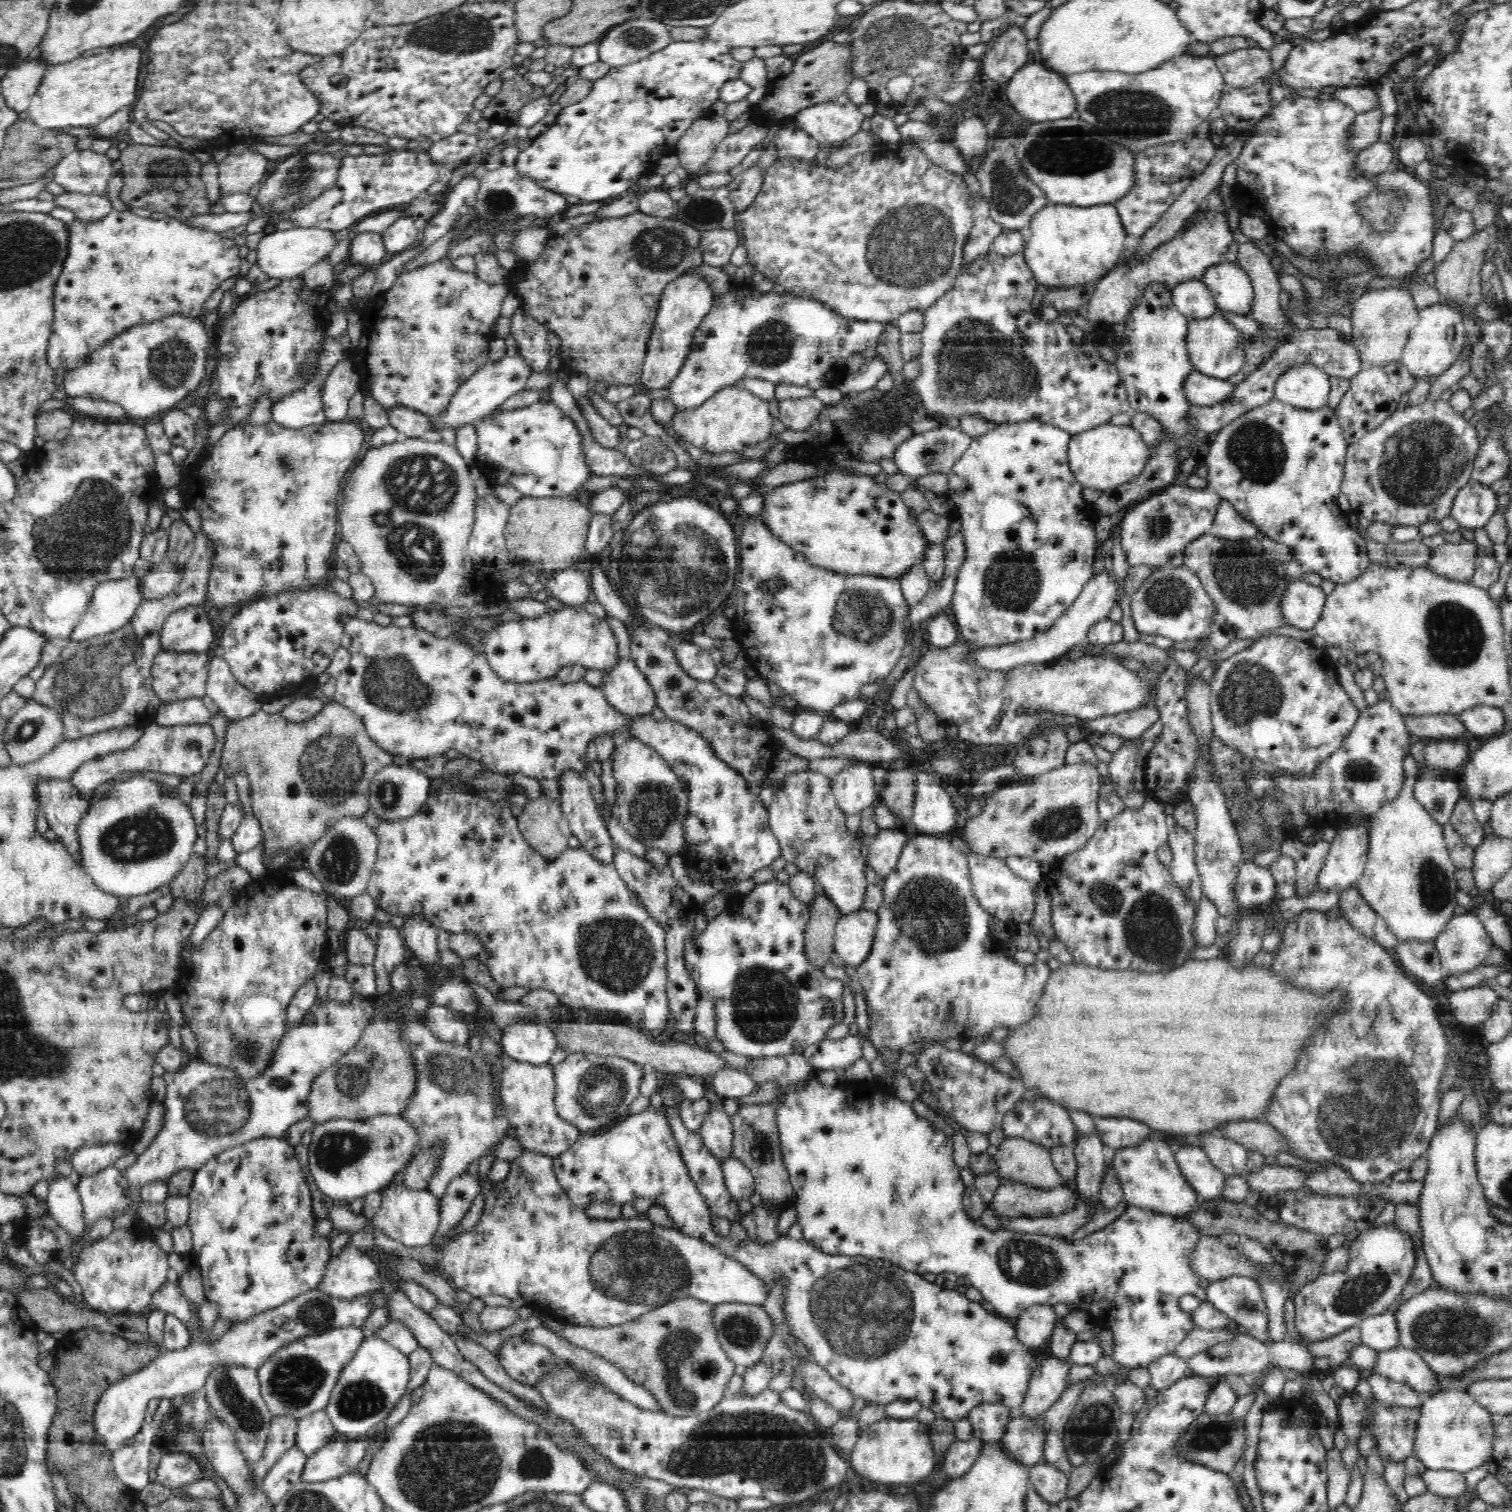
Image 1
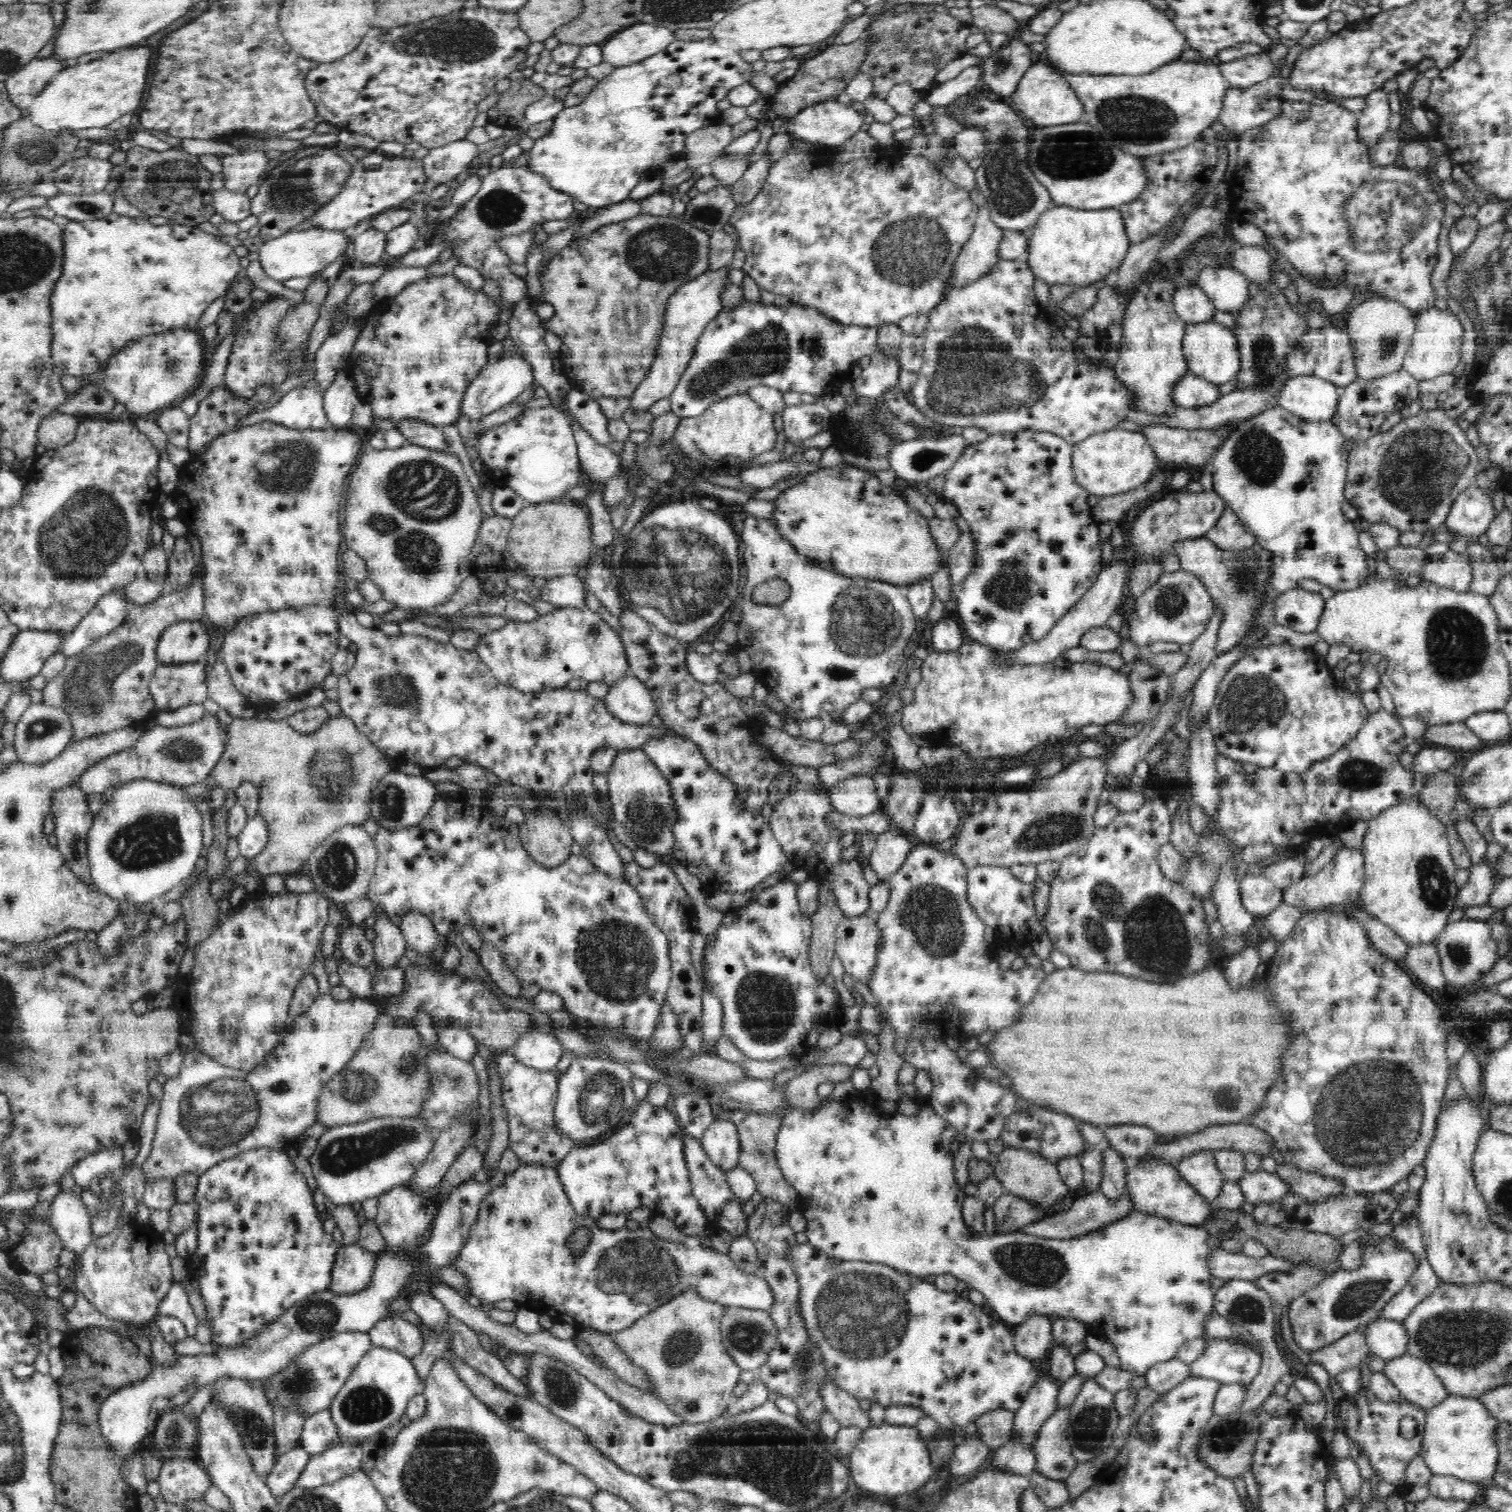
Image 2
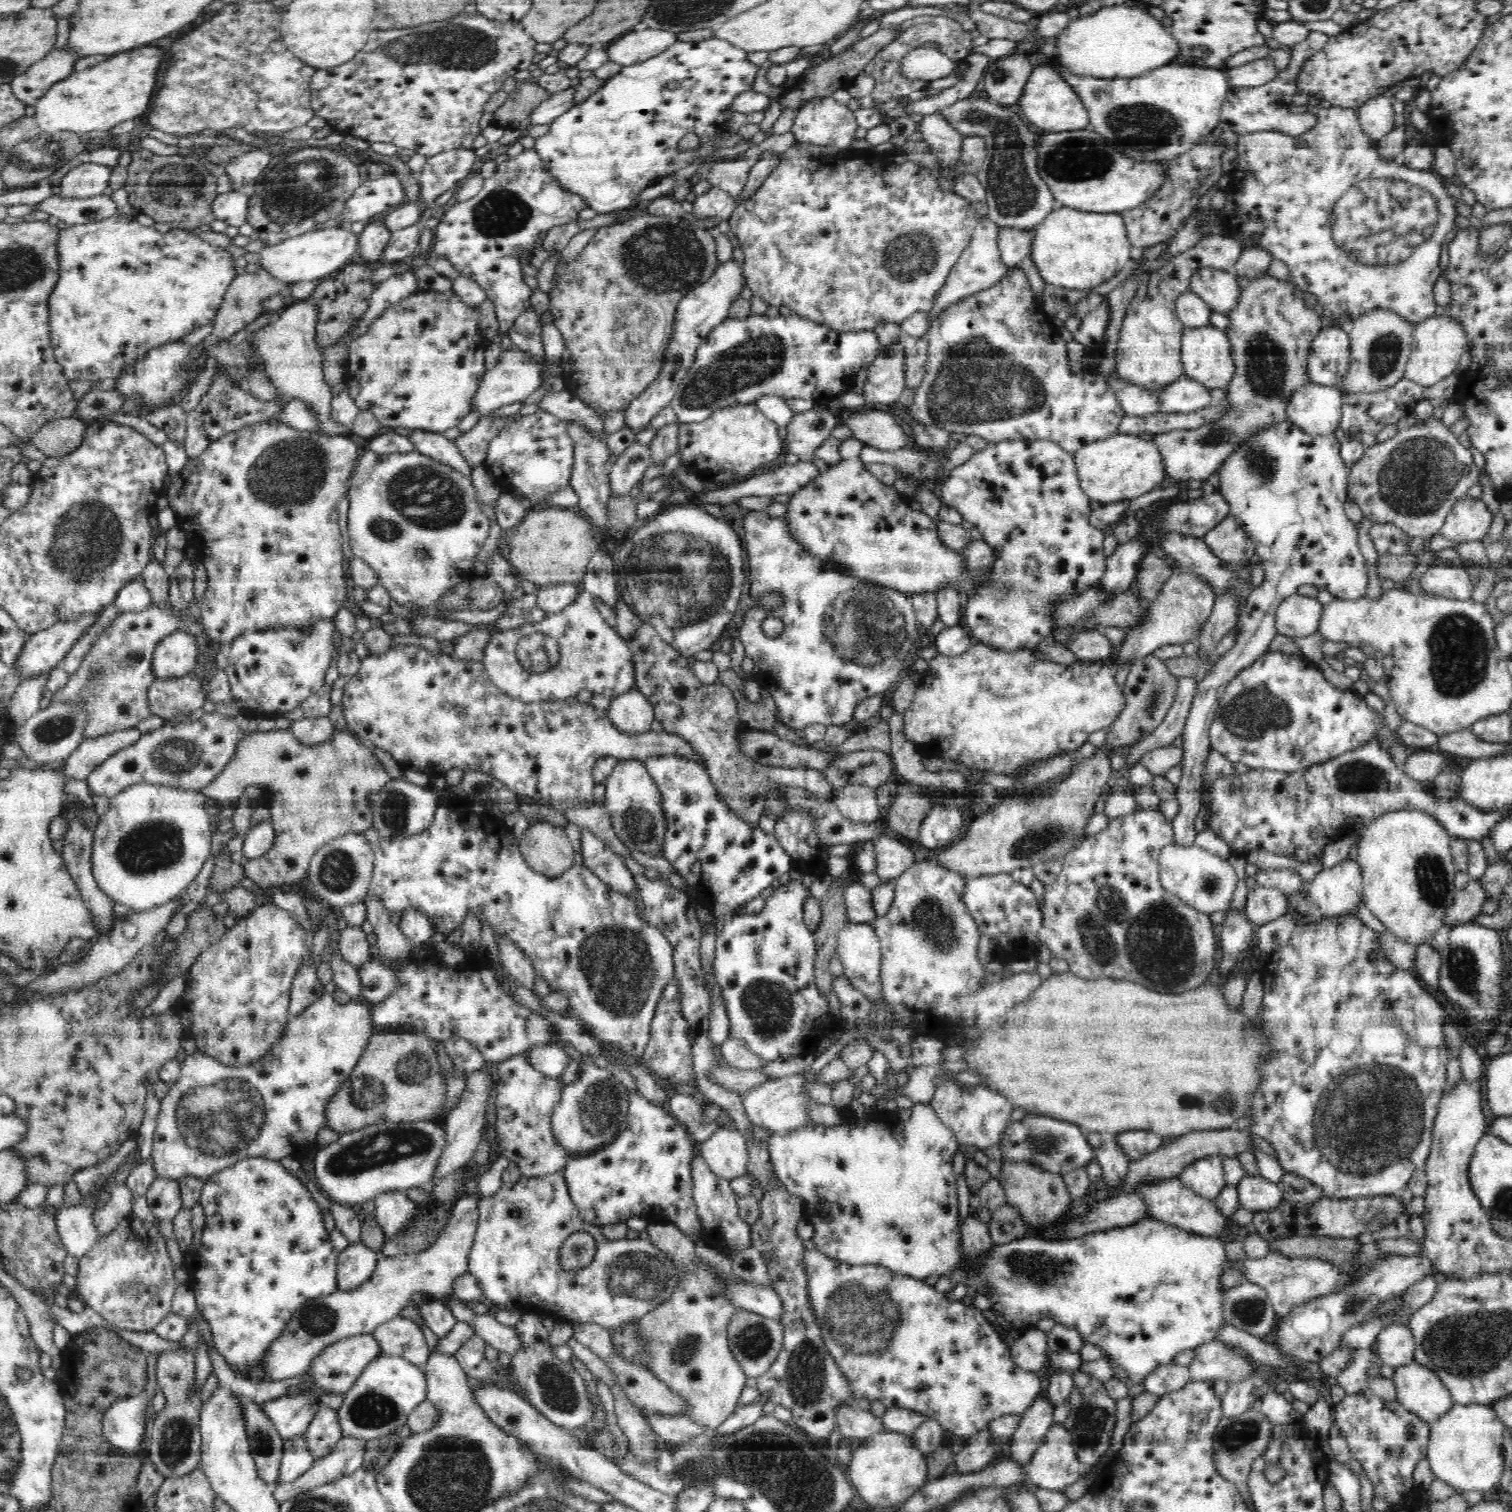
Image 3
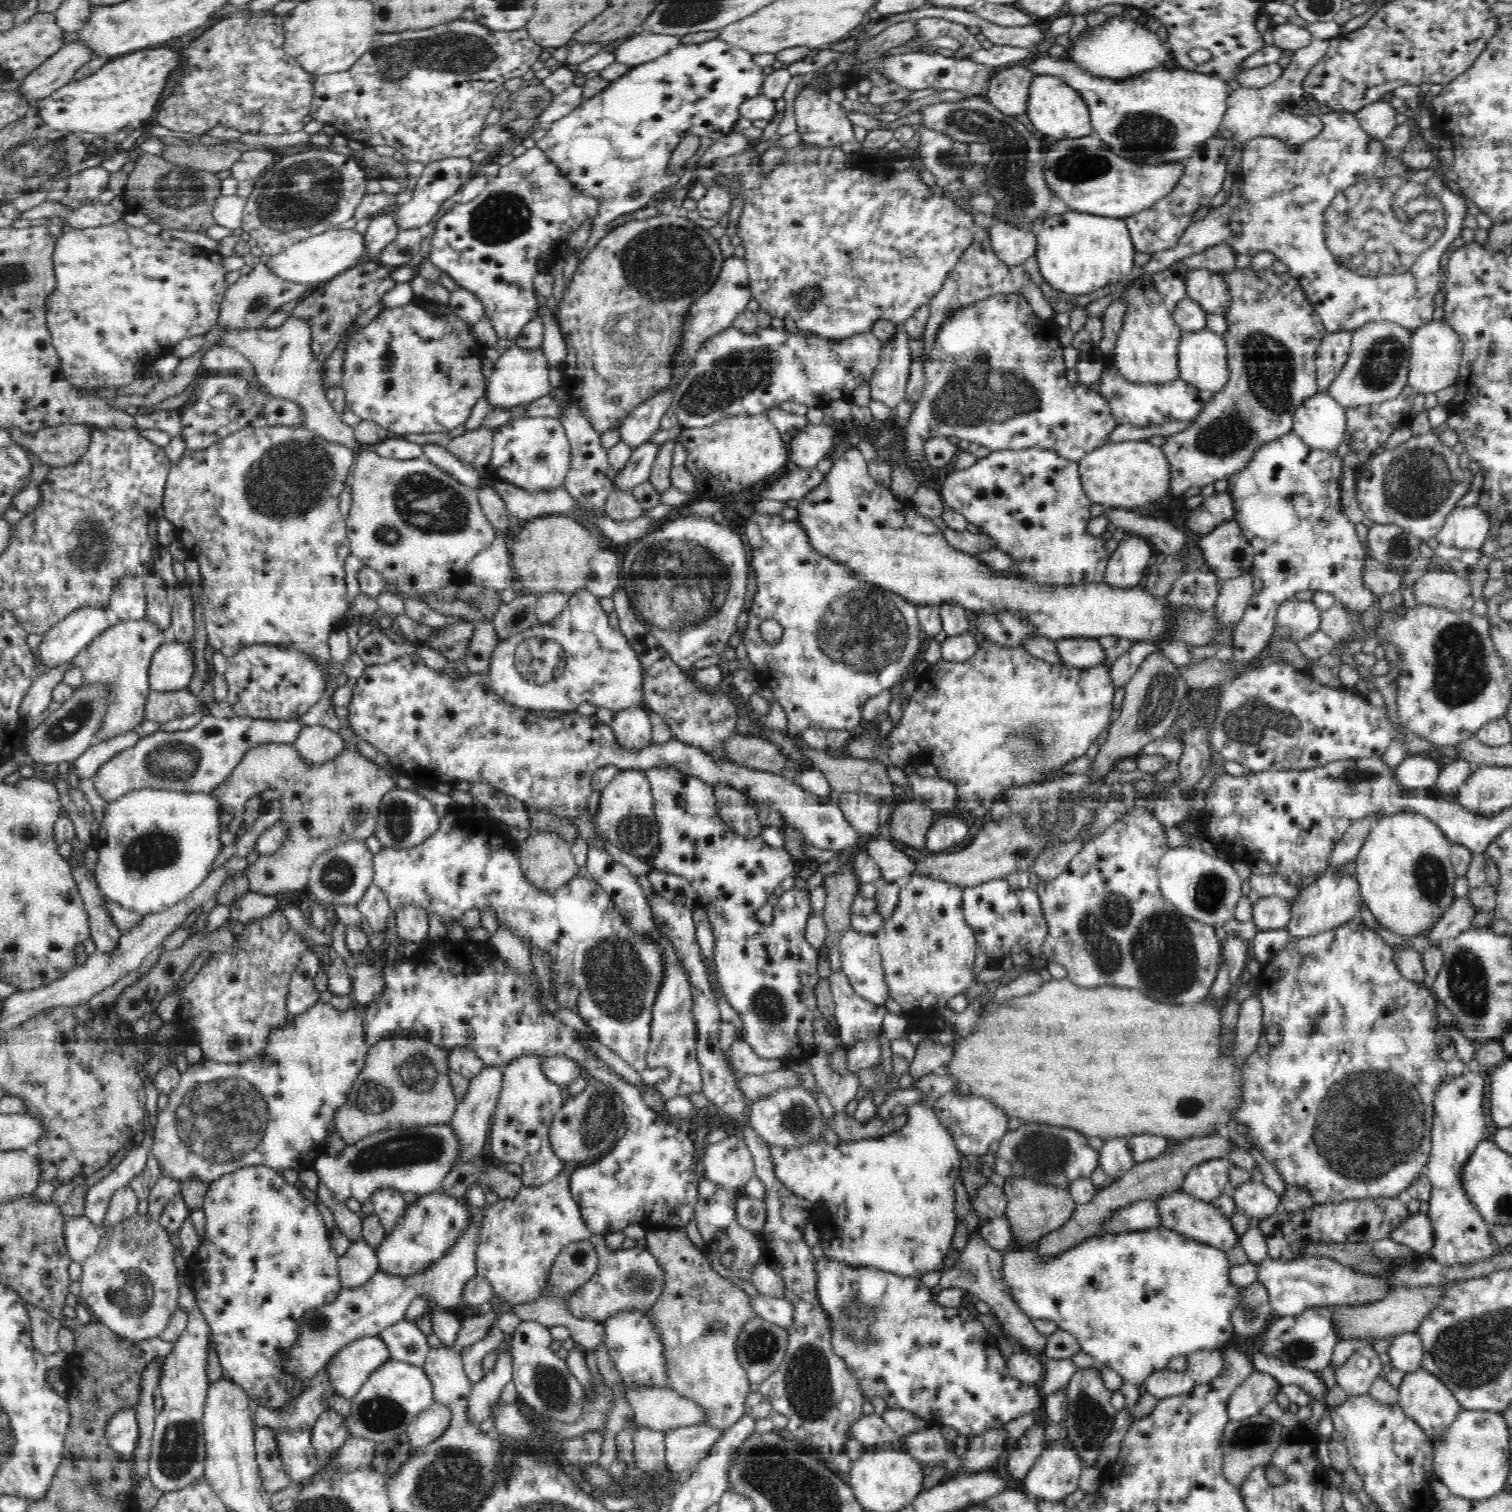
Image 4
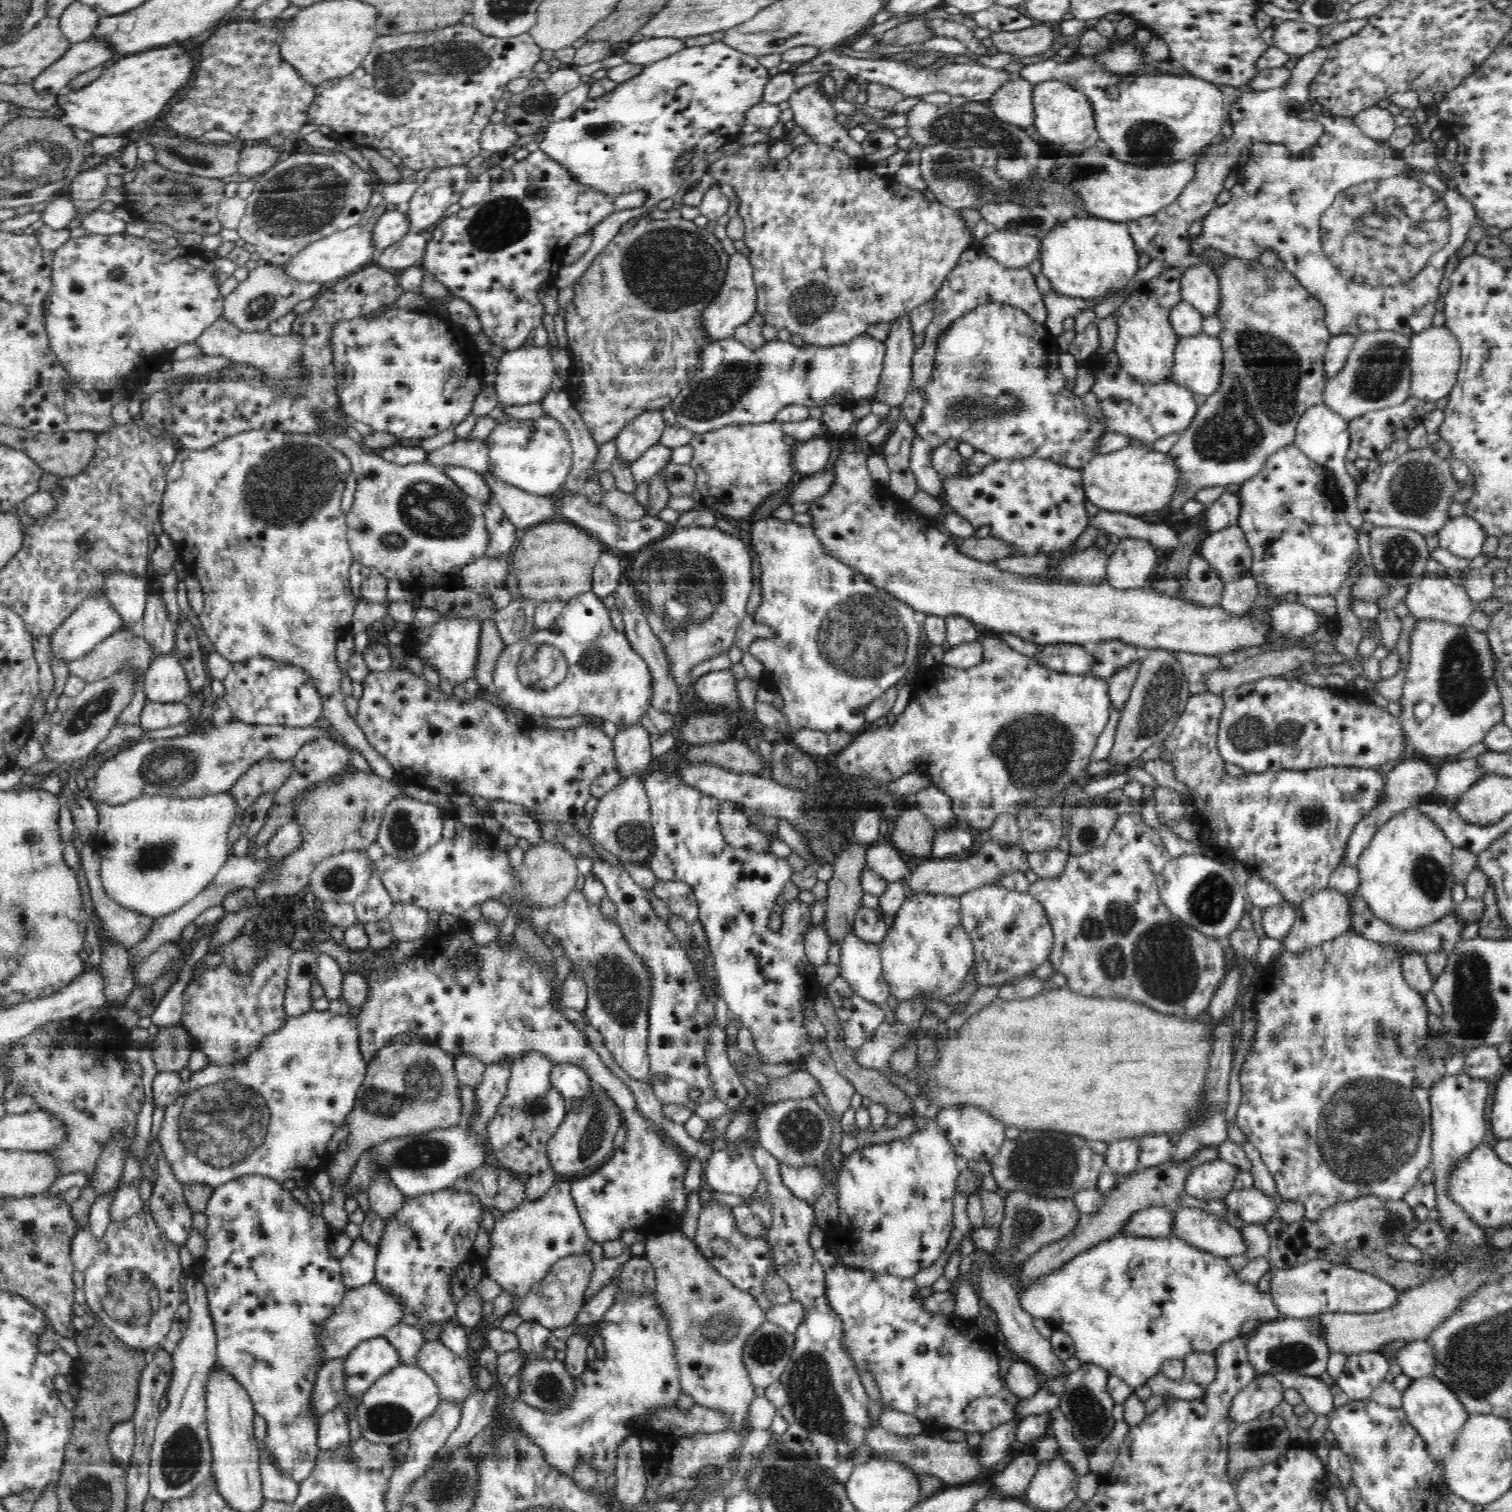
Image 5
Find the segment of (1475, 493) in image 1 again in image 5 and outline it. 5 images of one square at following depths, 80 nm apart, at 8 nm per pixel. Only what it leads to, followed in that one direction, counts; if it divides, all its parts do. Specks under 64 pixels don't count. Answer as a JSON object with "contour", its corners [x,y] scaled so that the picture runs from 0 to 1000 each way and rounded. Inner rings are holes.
{"contour":[[[974,341],[959,342],[950,353],[952,362],[968,370],[974,370],[981,362],[983,352]]]}

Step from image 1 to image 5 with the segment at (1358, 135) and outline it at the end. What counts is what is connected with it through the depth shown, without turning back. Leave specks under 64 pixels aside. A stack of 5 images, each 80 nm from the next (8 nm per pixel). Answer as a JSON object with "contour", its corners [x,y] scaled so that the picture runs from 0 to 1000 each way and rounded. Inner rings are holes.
{"contour":[[[910,69],[900,73],[894,78],[903,90],[910,93],[916,94],[923,85],[922,77],[918,72],[913,71]]]}

